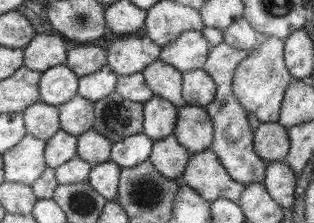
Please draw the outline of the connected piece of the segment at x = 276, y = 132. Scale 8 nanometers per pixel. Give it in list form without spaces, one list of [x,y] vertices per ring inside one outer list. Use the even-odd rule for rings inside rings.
[[[278,122],[258,124],[253,133],[254,153],[265,163],[281,161],[287,154],[289,139],[285,128]]]

